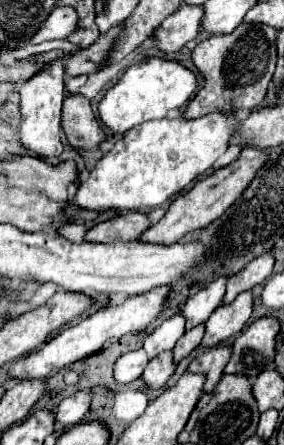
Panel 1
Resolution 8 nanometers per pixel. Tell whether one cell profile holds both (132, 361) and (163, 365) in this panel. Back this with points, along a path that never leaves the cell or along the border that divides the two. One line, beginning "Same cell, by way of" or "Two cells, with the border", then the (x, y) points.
Two cells, with the border (140, 379), (141, 374), (143, 373), (143, 370), (145, 369), (145, 366), (149, 363), (150, 359)

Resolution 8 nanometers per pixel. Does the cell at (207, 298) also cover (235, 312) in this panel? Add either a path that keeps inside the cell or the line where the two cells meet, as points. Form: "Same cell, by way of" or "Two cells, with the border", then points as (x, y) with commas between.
Two cells, with the border (205, 325), (205, 322), (207, 322), (207, 320), (211, 317), (211, 314), (220, 305), (222, 305)

